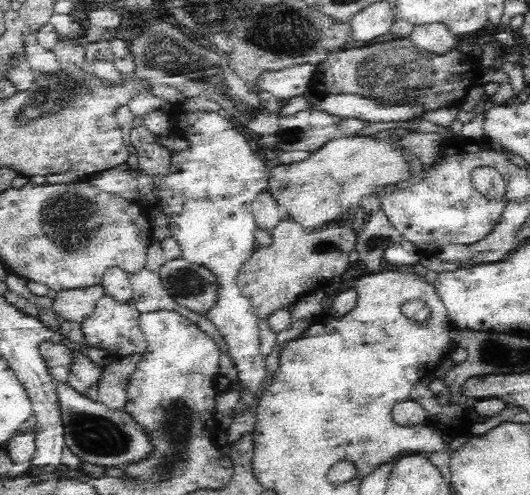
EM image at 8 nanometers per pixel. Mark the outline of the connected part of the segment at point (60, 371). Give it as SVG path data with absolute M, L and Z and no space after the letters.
M46 337L38 343L40 356L46 363L47 371L52 380L66 381L67 370L71 359L71 348L52 337Z

